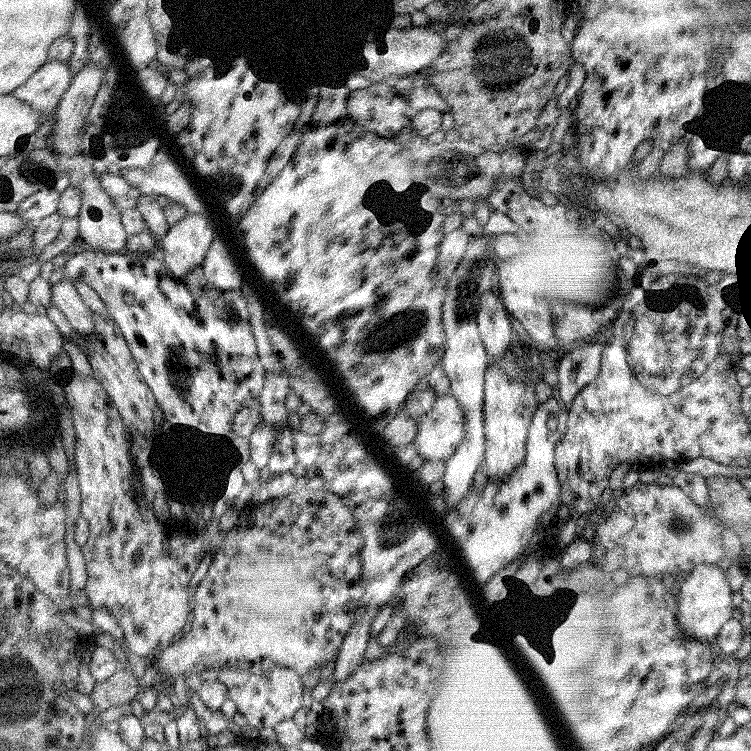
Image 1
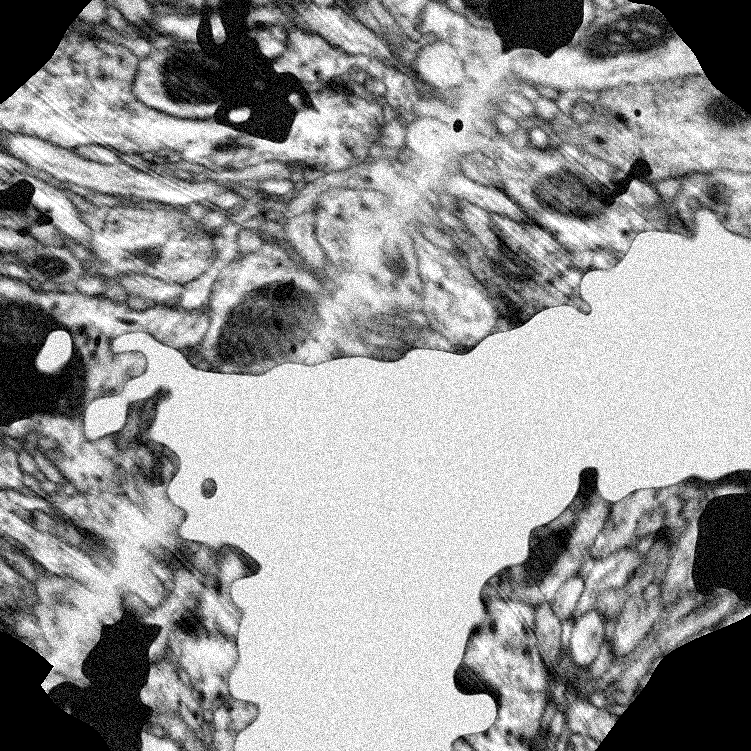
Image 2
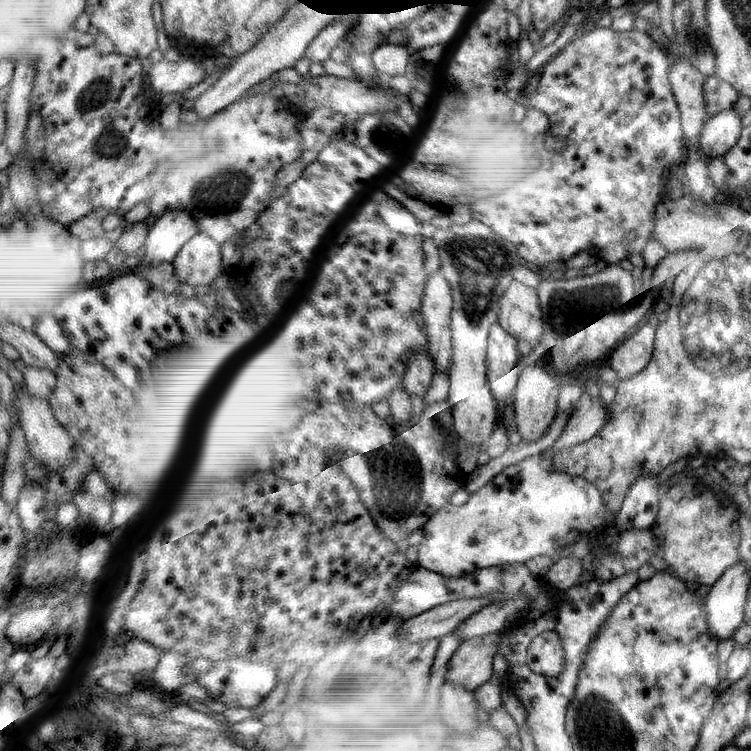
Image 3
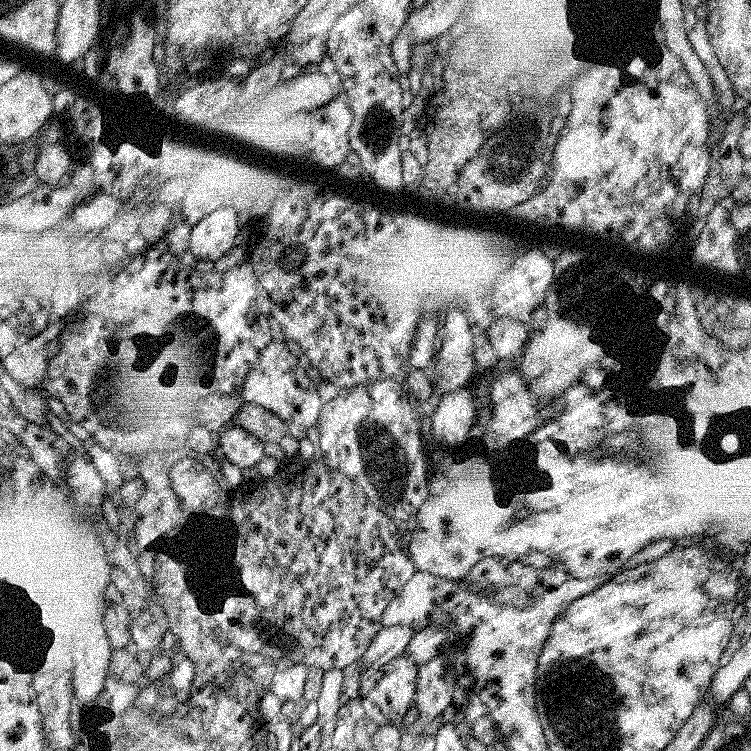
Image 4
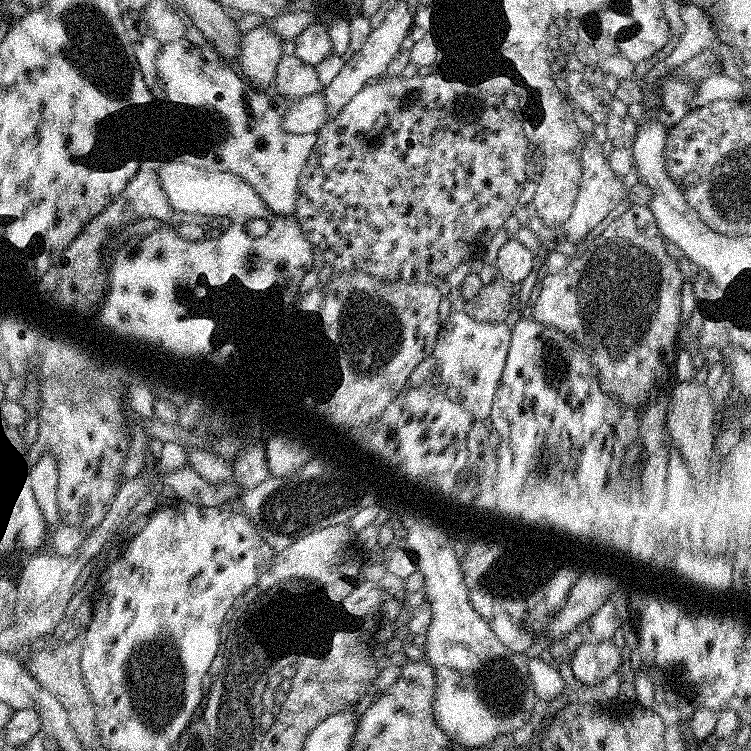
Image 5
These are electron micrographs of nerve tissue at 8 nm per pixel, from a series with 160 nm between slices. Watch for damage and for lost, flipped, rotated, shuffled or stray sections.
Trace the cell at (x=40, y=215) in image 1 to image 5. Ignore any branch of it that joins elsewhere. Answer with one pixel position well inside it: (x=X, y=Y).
(x=746, y=488)

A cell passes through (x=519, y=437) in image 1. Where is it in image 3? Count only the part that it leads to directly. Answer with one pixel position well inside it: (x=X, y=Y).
(x=538, y=399)

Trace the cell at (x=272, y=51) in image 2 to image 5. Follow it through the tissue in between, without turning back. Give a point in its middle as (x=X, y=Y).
(x=590, y=663)

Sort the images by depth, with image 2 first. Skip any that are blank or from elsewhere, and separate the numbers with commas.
2, 5, 4, 3, 1

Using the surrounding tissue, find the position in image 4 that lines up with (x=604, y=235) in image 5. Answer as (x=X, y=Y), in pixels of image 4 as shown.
(x=140, y=446)

